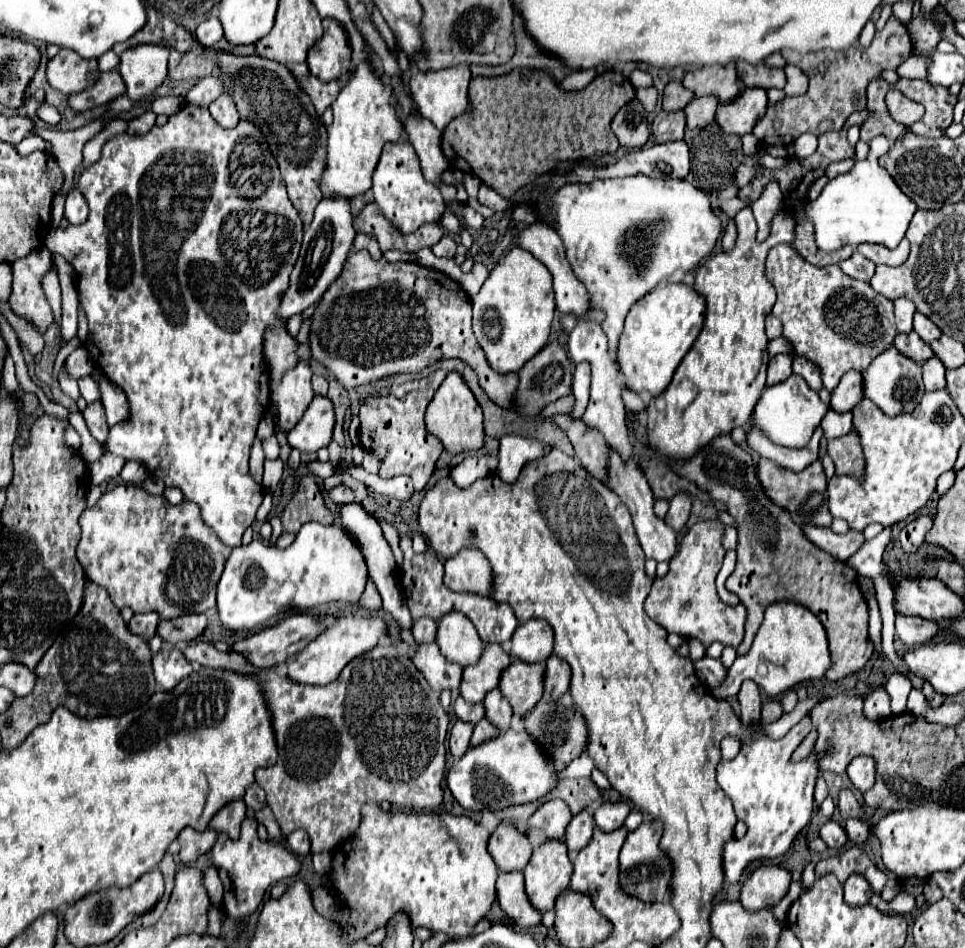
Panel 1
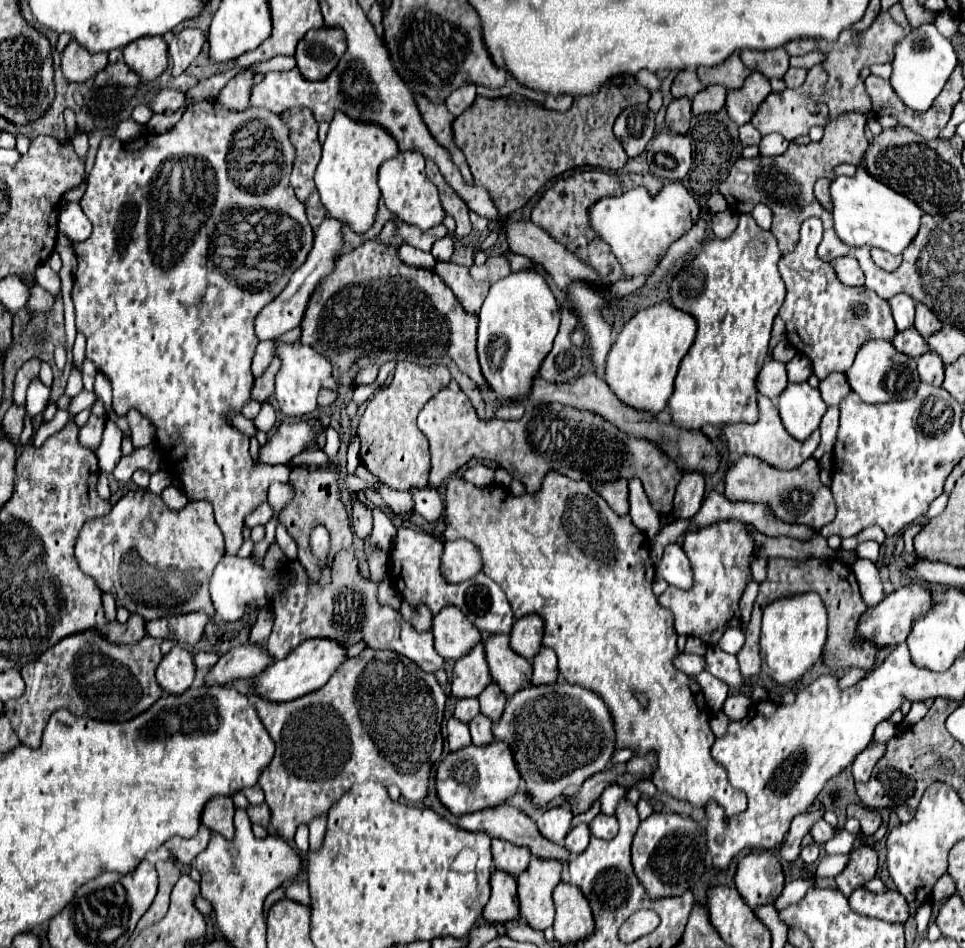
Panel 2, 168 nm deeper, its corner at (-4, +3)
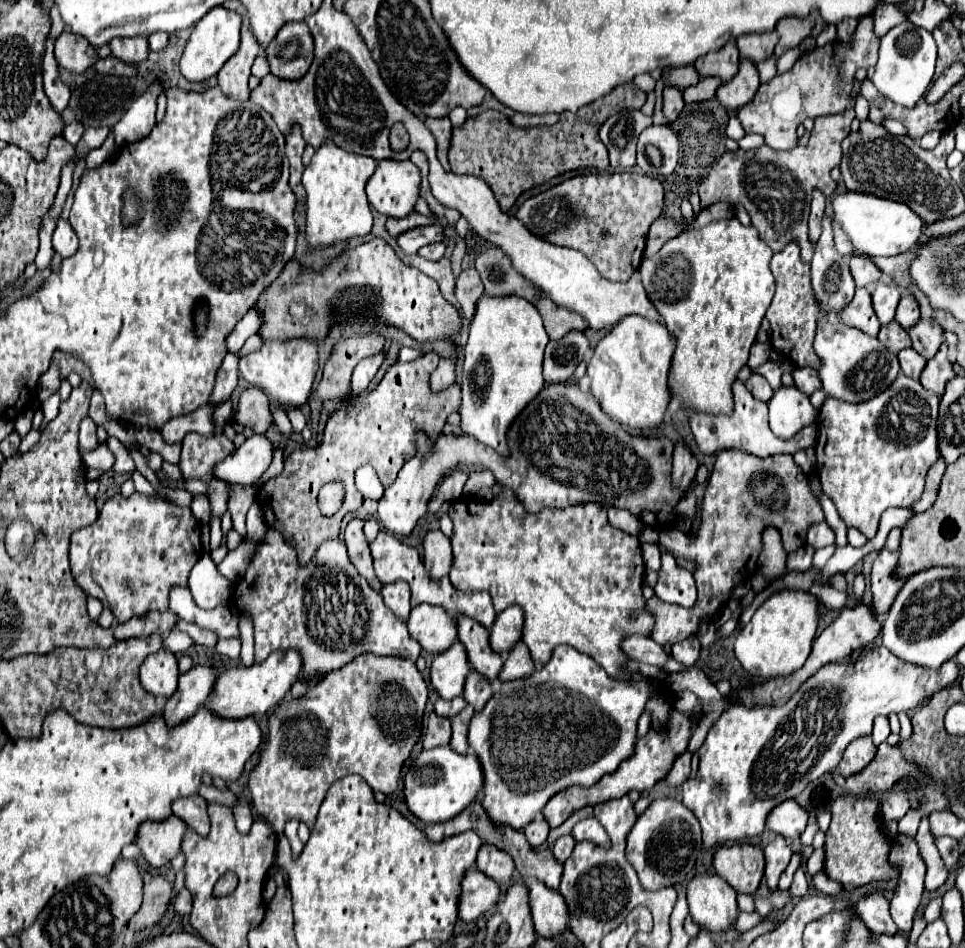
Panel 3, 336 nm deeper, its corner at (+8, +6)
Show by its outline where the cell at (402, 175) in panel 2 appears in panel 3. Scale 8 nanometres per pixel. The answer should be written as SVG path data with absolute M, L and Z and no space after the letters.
M378 161L366 185L370 205L386 217L406 217L418 199L420 173L412 161Z

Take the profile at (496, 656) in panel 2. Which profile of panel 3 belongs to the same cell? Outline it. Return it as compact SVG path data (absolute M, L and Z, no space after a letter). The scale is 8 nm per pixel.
M462 613L456 615L456 627L458 627L458 639L466 647L470 667L482 673L486 679L494 681L502 671L502 657L498 657L498 653L490 649L488 629Z

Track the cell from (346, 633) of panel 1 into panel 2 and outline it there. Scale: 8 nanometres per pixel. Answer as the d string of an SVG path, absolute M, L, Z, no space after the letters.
M310 638L304 644L300 644L294 652L290 652L286 658L276 660L270 668L266 668L258 676L256 692L262 694L262 698L268 698L272 702L286 702L286 700L300 698L302 694L320 690L346 658L348 658L348 648L338 640Z

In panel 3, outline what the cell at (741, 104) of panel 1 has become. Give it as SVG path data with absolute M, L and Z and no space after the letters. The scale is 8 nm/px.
M740 59L740 71L726 83L722 83L716 91L716 99L726 107L726 109L740 109L742 105L750 103L750 99L756 95L760 87L758 71L756 65L750 63L750 59Z

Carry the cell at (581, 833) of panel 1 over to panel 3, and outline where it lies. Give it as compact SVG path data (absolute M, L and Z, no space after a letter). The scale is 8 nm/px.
M564 835L564 837L560 837L560 839L556 841L554 849L552 849L554 859L556 859L558 863L564 863L564 861L570 857L570 853L572 853L574 843L576 843L576 841L572 839L572 835Z

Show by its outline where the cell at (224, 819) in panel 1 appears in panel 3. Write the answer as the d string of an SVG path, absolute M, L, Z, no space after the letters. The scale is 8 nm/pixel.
M190 795L184 799L176 799L172 803L172 813L176 815L198 835L206 835L210 831L210 819L208 819L208 803L200 795Z

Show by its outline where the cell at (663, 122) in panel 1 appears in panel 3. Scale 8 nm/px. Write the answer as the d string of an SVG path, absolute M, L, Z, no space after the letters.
M664 87L664 115L668 121L674 121L684 107L682 91L676 87Z

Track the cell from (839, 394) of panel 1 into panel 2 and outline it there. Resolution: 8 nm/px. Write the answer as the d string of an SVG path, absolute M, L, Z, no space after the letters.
M834 372L834 374L830 374L828 378L824 378L824 380L820 382L822 400L824 400L828 406L838 406L850 392L852 392L852 388L850 388L850 384L848 384L846 374Z

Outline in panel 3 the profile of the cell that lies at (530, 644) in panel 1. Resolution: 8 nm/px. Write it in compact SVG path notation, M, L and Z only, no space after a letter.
M508 607L502 613L496 615L496 621L490 629L490 647L500 655L506 657L510 649L514 647L514 641L520 641L522 637L522 609Z

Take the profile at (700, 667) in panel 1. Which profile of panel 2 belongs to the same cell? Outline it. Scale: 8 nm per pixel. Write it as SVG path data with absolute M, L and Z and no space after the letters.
M680 654L678 656L678 660L674 662L674 666L676 668L682 668L682 672L684 674L700 674L702 670L704 670L704 666L706 666L706 660L704 660L704 656L698 656L698 654Z

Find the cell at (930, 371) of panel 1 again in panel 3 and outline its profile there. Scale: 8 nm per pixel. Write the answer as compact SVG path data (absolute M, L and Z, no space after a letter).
M902 349L898 353L898 359L900 359L902 373L906 373L912 379L918 379L922 369L924 369L924 365L926 365L926 359L922 355L914 353L914 349Z

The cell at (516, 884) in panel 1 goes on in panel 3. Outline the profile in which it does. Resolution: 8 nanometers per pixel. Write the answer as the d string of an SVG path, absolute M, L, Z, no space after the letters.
M468 869L460 881L458 897L458 917L466 923L482 917L494 903L500 899L500 887L496 881L490 881L478 869Z

